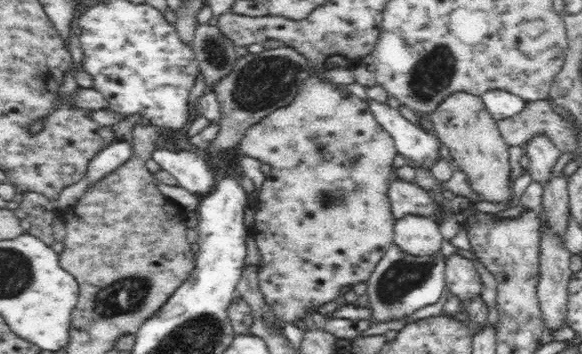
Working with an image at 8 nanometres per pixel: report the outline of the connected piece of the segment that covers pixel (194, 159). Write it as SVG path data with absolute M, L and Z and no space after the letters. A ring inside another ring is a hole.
M180 149L154 150L152 159L160 168L172 174L178 184L192 192L211 192L215 186L215 176L205 160L194 151Z

